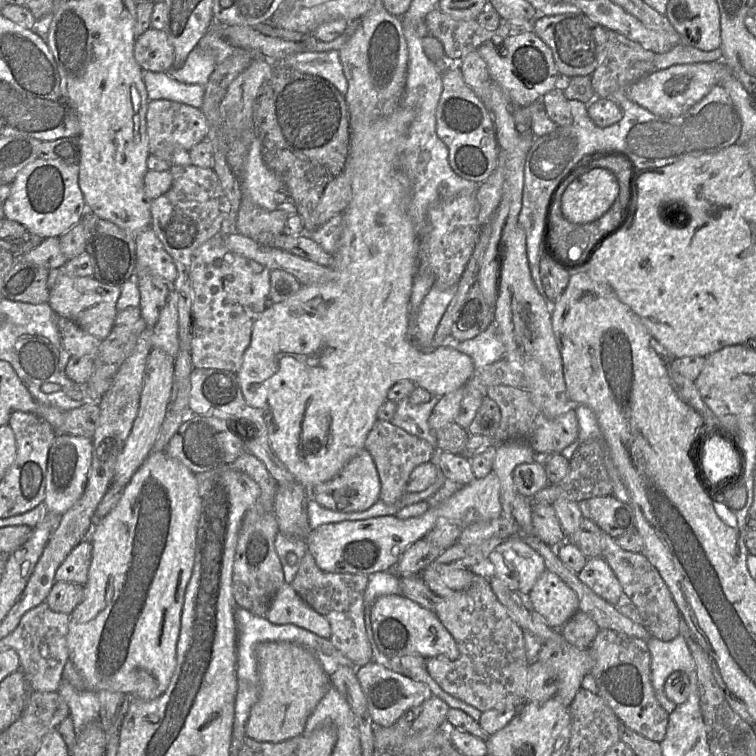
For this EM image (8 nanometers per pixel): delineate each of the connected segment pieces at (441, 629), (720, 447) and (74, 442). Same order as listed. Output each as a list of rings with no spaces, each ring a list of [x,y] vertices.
[[[385,595],[377,598],[371,608],[371,623],[378,649],[389,658],[418,654],[425,658],[445,656],[456,660],[460,655],[455,639],[435,612],[403,595]]]
[[[713,436],[708,439],[703,447],[702,465],[707,478],[714,484],[712,488],[717,488],[717,485],[726,483],[734,479],[734,475],[738,469],[738,457],[732,446],[719,436]]]
[[[68,433],[56,434],[48,453],[45,511],[58,517],[68,511],[82,496],[92,461],[92,439]]]

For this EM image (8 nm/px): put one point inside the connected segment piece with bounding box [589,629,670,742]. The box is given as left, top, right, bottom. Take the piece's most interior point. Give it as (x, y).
(621, 668)

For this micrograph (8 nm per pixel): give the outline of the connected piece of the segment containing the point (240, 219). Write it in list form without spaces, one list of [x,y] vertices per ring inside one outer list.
[[[242,192],[234,230],[259,244],[272,246],[274,236],[283,233],[288,217],[283,210],[268,211],[257,206]]]

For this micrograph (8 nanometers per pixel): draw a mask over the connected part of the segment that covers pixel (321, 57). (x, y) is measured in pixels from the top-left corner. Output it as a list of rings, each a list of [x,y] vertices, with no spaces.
[[[338,50],[306,51],[291,55],[275,63],[282,63],[301,73],[324,78],[332,83],[342,95],[347,94],[348,81],[344,74]]]

